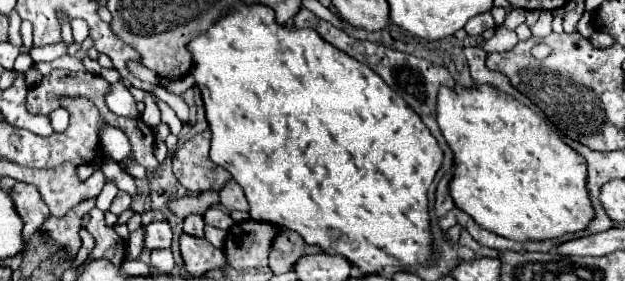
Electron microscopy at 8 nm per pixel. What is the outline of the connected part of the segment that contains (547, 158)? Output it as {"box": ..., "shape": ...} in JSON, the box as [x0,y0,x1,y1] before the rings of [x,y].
{"box":[435,85,593,241],"shape":[[[441,85],[435,119],[455,157],[449,193],[455,205],[471,215],[481,227],[515,241],[541,241],[581,231],[593,219],[593,207],[585,187],[585,159],[565,145],[537,113],[533,113],[513,95],[493,85],[463,87],[459,91]]]}

